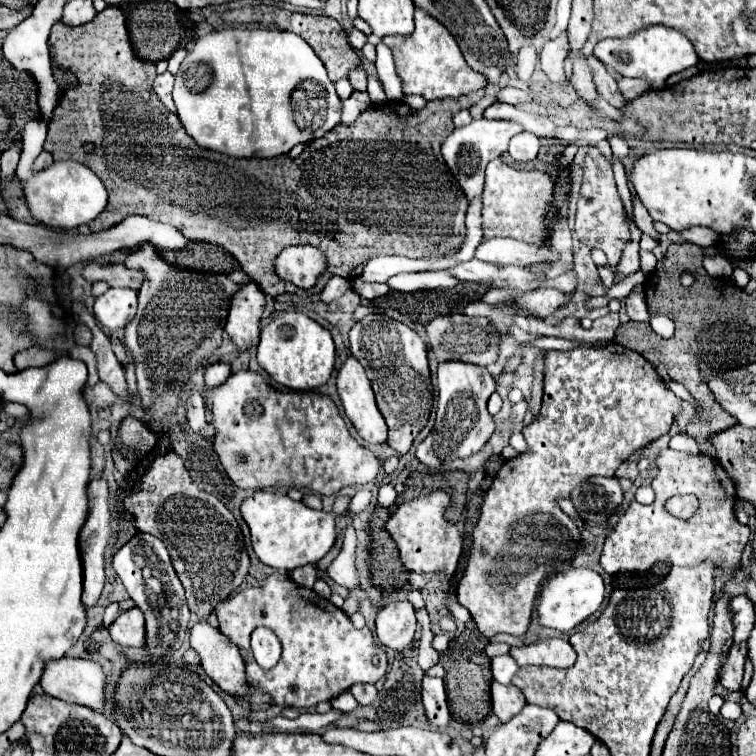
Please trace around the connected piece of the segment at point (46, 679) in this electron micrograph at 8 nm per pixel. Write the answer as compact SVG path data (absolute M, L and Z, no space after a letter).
M63 656L61 660L53 660L45 666L45 672L41 676L41 686L45 690L45 694L49 696L55 696L63 702L69 702L69 704L81 704L81 706L87 706L87 708L93 708L97 712L103 712L103 714L109 714L113 710L113 700L107 702L107 696L105 696L105 684L107 682L107 676L105 672L101 670L99 664L91 662L91 660L81 660L81 658L67 658Z

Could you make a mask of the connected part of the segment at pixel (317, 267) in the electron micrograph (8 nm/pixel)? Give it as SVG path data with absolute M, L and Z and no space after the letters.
M291 246L277 256L277 274L299 288L311 288L325 270L325 256L313 246Z

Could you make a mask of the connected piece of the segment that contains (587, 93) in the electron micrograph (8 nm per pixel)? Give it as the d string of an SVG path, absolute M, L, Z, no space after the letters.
M577 56L577 58L575 58L571 84L573 84L573 88L577 90L577 94L579 94L587 104L591 104L593 100L597 100L597 90L595 90L593 78L591 78L591 70L589 70L589 66L587 66L587 62L585 62L585 56Z

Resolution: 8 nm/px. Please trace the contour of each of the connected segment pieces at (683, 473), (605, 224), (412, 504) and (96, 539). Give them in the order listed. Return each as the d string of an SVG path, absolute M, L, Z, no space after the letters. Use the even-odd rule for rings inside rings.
M665 448L657 456L659 474L653 480L655 502L643 506L631 502L627 512L621 516L615 530L607 536L601 556L601 568L609 574L617 572L641 572L649 570L655 562L677 564L677 566L695 566L701 560L713 560L723 572L733 572L739 564L743 548L749 540L749 528L739 524L733 512L735 486L717 460L697 454L685 454L671 448ZM677 494L693 494L699 500L697 512L689 520L673 518L663 506L665 500Z
M589 146L587 156L585 156L585 176L583 176L583 184L581 184L581 198L577 204L575 234L585 246L603 250L607 256L605 268L609 268L613 274L617 274L617 262L621 258L625 242L629 240L629 230L627 230L627 222L625 222L623 202L619 198L619 192L617 192L617 186L613 180L611 162L595 146Z
M445 490L429 492L421 498L403 502L387 522L387 532L395 540L403 564L411 572L419 574L443 574L445 580L451 580L463 550L463 538L455 524L445 518L445 510L449 506L451 496Z
M103 472L89 482L89 516L79 534L79 552L83 560L83 606L93 608L99 602L105 584L105 548L111 540L111 510L109 510L109 484Z

